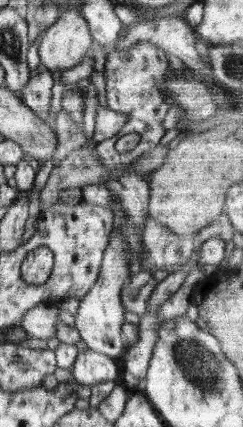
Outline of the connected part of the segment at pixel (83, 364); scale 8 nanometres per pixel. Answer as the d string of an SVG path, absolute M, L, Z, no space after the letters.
M88 349L78 352L72 374L75 381L85 386L95 386L103 381L113 381L117 378L116 359L106 354Z

